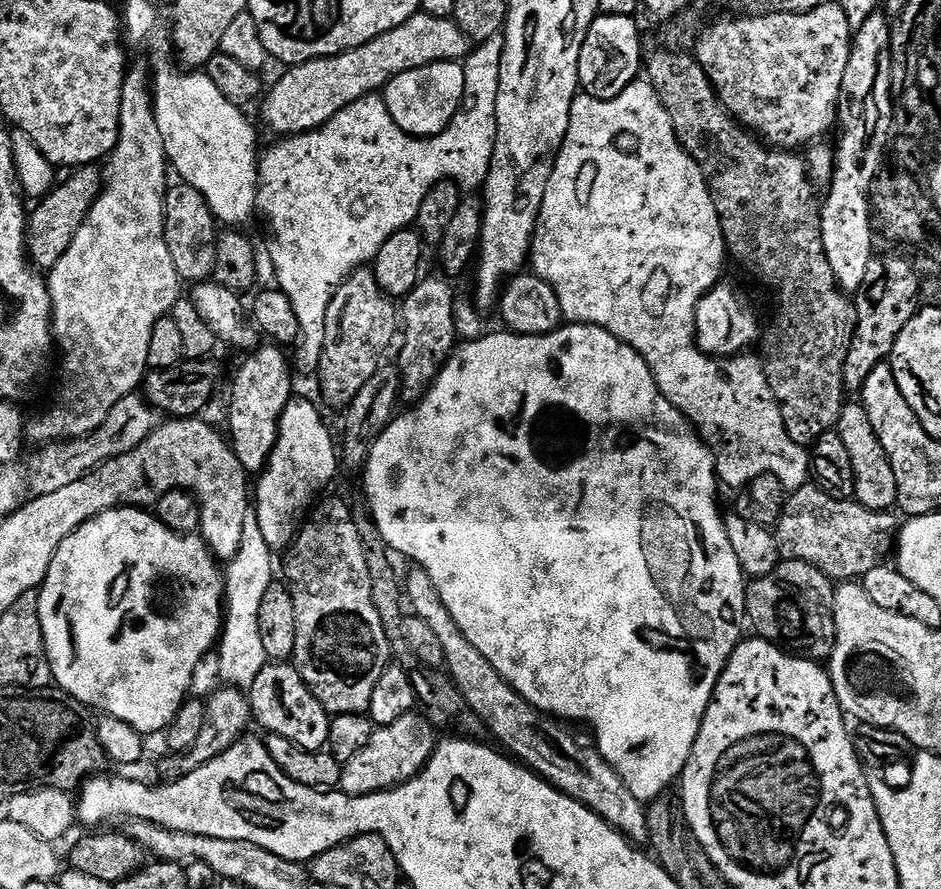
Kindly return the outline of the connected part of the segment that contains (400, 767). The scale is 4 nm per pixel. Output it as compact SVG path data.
M420 714L402 716L390 725L377 727L370 742L354 758L342 764L339 791L348 796L365 796L371 792L386 792L397 784L404 784L424 770L437 743L437 733Z

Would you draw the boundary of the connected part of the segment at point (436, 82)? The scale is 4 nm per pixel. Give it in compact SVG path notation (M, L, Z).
M438 62L406 70L406 74L398 74L384 87L382 95L386 102L386 110L390 110L390 118L394 118L401 130L410 136L431 137L446 130L465 101L465 90L464 64Z

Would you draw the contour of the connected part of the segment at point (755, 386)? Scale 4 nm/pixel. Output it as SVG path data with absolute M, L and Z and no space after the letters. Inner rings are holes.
M637 78L622 94L609 100L599 100L593 96L577 95L570 110L570 130L566 130L566 138L556 153L556 165L552 167L548 189L540 207L538 221L539 231L544 232L544 244L548 247L548 256L533 255L530 268L537 276L541 276L558 294L558 304L562 306L564 320L573 324L593 324L614 334L623 344L628 344L646 362L654 382L660 393L688 419L688 423L696 429L701 440L708 445L712 457L716 460L716 474L721 485L733 490L746 489L749 483L760 475L772 474L781 480L787 491L793 492L809 481L811 473L811 457L809 451L801 444L794 442L782 421L781 408L776 405L774 394L768 385L764 373L764 365L756 354L738 356L708 356L696 344L696 307L701 298L712 288L721 283L720 276L727 259L727 248L721 234L721 220L714 207L713 196L706 186L706 178L702 170L690 158L690 154L682 147L676 137L674 126L670 122L670 114L662 106L654 86L647 79Z

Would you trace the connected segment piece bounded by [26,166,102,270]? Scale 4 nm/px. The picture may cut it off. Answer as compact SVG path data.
M99 167L77 168L69 176L72 176L69 180L61 179L52 191L33 207L36 208L33 212L31 209L26 220L28 255L31 263L40 270L51 270L58 262L58 258L62 258L62 254L70 250L74 234L78 234L86 214L92 209L92 203L100 195L102 172Z

